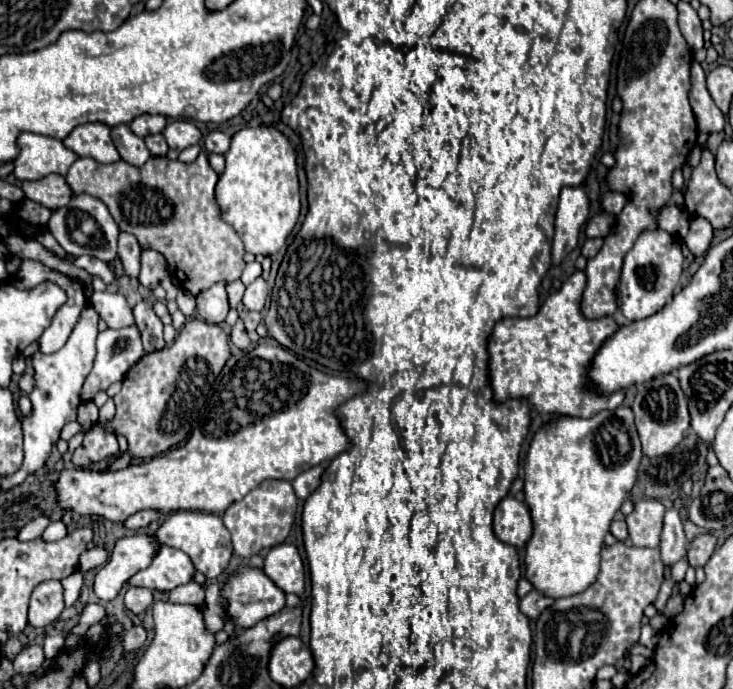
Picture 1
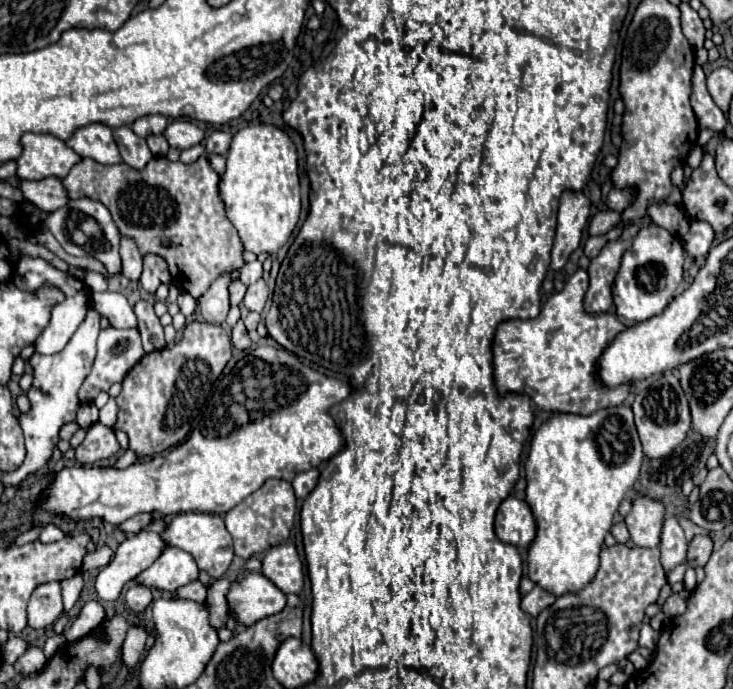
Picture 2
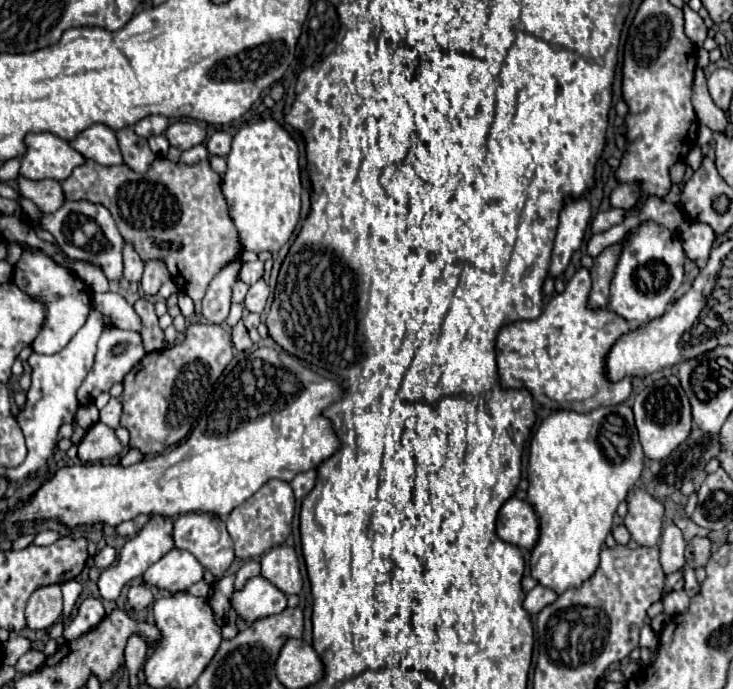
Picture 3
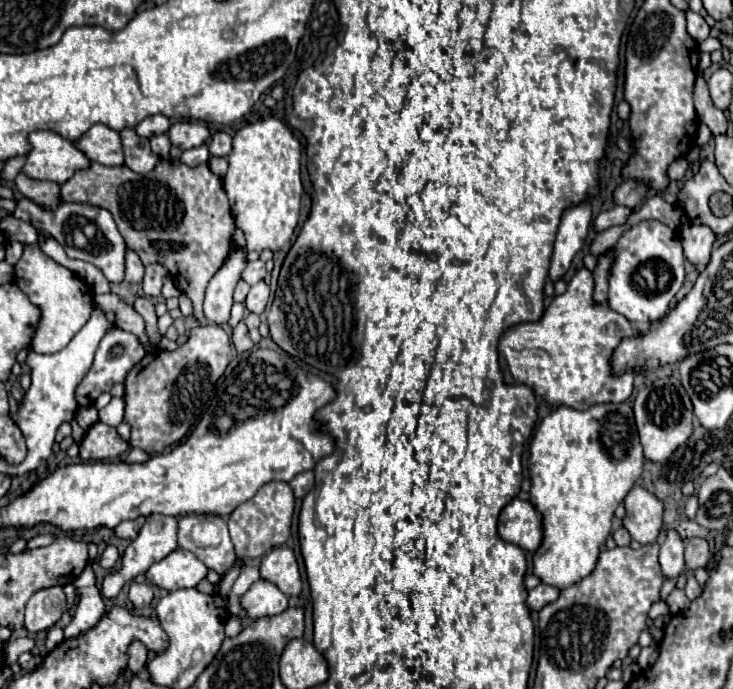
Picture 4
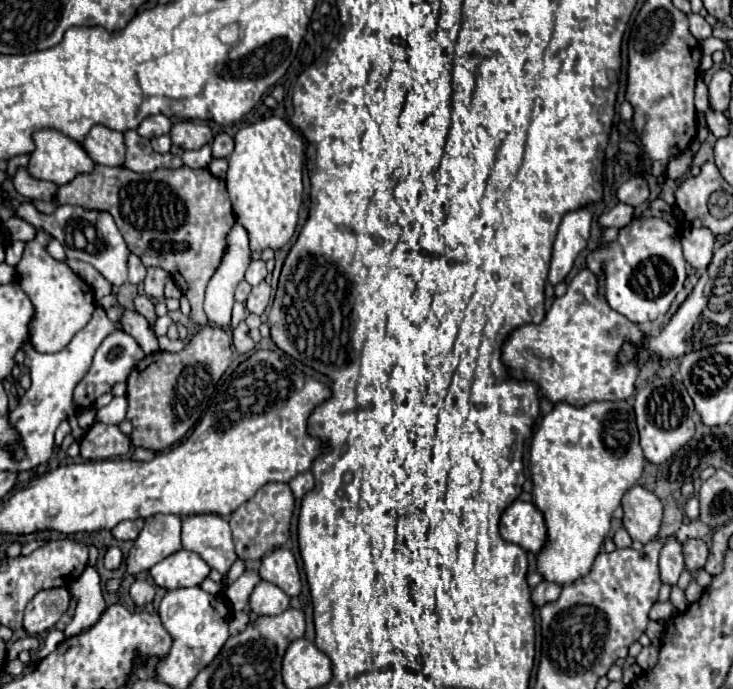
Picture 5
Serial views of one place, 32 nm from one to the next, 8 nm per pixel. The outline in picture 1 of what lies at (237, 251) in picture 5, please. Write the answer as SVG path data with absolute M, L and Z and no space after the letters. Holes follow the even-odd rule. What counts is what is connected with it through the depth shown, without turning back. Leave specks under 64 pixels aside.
M214 284L212 288L200 292L196 296L196 308L198 314L210 322L210 324L220 324L224 322L228 314L228 296L226 296L226 286L224 284Z

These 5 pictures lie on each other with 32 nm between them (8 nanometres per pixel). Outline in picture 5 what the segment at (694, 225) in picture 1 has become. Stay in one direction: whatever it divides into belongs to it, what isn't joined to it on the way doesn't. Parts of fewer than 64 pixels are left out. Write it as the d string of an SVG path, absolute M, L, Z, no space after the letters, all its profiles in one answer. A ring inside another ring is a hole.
M690 228L682 236L684 258L694 268L708 268L712 260L712 244L714 244L714 234L708 228Z

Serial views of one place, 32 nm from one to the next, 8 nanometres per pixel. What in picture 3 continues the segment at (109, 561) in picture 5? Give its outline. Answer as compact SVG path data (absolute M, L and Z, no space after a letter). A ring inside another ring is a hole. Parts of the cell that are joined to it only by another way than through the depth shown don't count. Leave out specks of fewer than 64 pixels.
M104 546L100 552L96 552L94 556L88 556L86 564L90 566L100 566L100 568L108 568L112 562L116 560L116 550L112 546Z

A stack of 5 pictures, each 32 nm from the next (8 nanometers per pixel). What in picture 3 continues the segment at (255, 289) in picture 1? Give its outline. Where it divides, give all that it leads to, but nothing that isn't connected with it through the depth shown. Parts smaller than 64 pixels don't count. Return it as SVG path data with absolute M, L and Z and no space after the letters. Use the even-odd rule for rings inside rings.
M258 280L256 284L250 286L248 294L246 294L246 300L244 300L244 306L250 310L250 312L262 312L264 306L266 306L266 300L268 300L268 284L264 280Z

